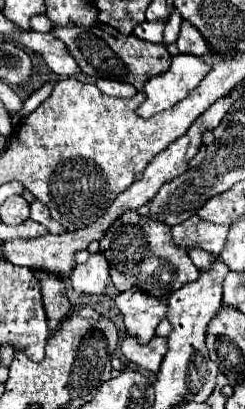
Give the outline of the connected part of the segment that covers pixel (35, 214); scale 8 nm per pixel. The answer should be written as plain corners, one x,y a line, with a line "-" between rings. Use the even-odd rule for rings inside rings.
36,199
30,203
30,219
34,219
34,221
42,223
44,227
48,227
50,233
62,233
62,227
56,225
54,219
50,219
48,209
40,201
36,201

